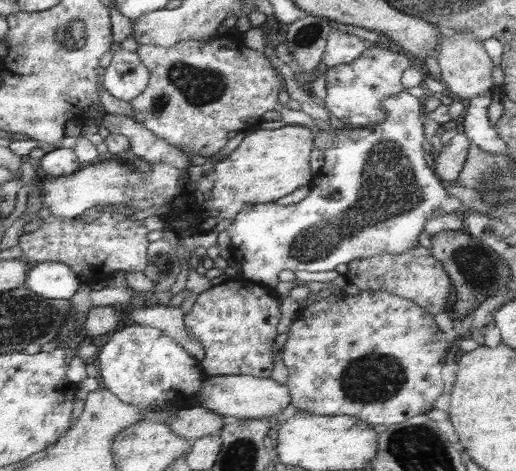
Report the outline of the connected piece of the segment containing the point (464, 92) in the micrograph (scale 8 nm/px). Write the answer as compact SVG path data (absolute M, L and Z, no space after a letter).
M462 31L452 37L443 36L439 42L437 60L441 67L441 81L456 99L469 103L473 98L491 95L496 86L493 84L493 67L495 62L475 33Z

